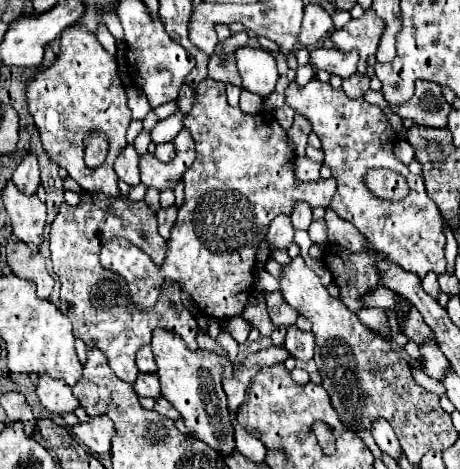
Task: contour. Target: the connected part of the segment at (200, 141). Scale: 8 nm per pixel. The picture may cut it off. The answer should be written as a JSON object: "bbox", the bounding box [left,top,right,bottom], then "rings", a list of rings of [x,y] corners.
{"bbox":[100,79,336,319],"rings":[[[204,79],[196,87],[196,93],[198,99],[184,119],[184,127],[196,141],[196,159],[182,177],[186,185],[184,203],[178,207],[178,219],[172,225],[164,263],[156,267],[142,249],[126,239],[108,241],[100,253],[100,263],[126,279],[132,301],[140,307],[152,307],[158,299],[162,281],[170,279],[178,281],[182,291],[186,291],[208,317],[228,319],[240,315],[248,303],[256,249],[258,243],[266,237],[270,221],[278,213],[290,215],[294,201],[306,201],[310,207],[328,207],[332,195],[336,193],[336,181],[330,177],[312,181],[312,187],[298,187],[298,179],[294,177],[294,153],[286,145],[286,131],[280,127],[272,113],[260,111],[256,115],[248,115],[240,107],[228,105],[226,85],[214,79]]]}

